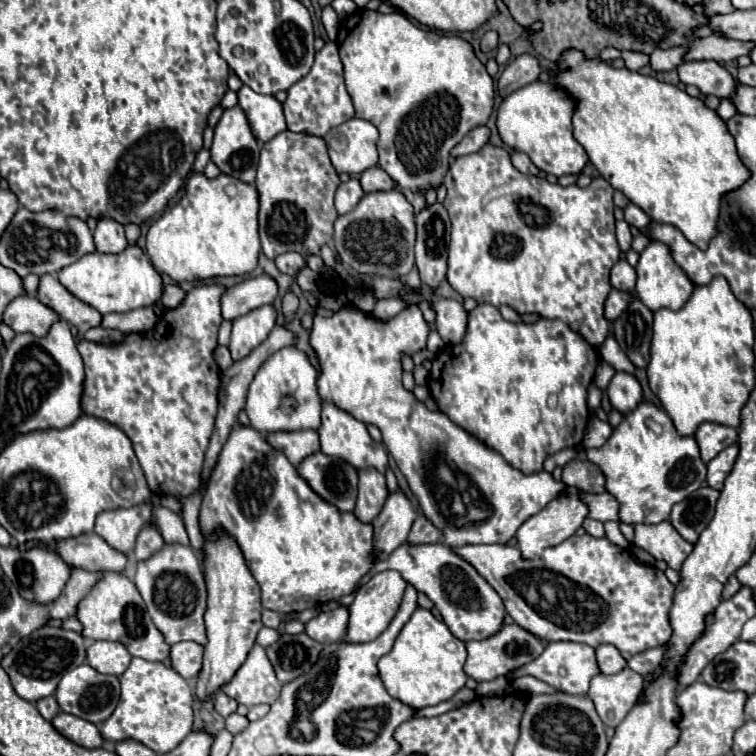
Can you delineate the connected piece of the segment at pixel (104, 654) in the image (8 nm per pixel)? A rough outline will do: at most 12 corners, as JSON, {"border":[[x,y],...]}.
{"border":[[94,641],[86,661],[100,673],[122,675],[132,655],[124,645]]}

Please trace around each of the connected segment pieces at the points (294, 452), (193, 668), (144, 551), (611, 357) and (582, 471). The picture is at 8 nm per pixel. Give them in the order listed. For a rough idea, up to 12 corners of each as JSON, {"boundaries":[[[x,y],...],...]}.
{"boundaries":[[[316,431],[266,433],[292,465],[320,451]],[[180,641],[170,651],[172,667],[184,679],[194,679],[204,647]],[[154,525],[144,527],[136,539],[138,561],[158,553],[164,543]],[[608,337],[600,351],[602,359],[616,371],[636,375],[636,367],[618,347]],[[568,461],[562,481],[594,495],[606,477],[592,461]]]}

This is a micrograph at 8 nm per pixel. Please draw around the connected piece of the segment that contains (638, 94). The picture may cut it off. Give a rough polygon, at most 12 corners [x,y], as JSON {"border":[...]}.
{"border":[[568,51],[574,139],[698,249],[750,179],[714,109]]}

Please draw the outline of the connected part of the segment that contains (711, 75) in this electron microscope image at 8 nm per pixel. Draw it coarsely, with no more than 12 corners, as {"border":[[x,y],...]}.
{"border":[[716,61],[678,65],[684,85],[730,99],[734,77]]}

